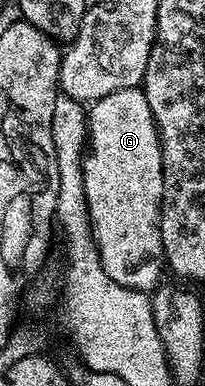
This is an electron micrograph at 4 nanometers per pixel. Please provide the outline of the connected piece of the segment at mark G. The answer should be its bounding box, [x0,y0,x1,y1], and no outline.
[81,89,165,291]

